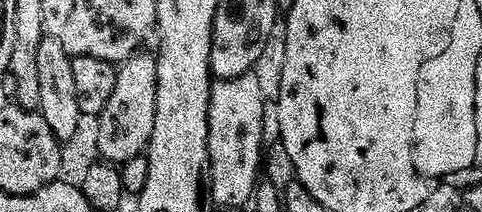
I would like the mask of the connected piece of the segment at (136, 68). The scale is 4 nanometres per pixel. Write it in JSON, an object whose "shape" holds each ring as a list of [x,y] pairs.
{"shape":[[[138,52],[120,63],[117,72],[115,93],[107,100],[101,117],[96,119],[97,150],[102,159],[110,164],[124,164],[127,160],[142,157],[149,149],[149,141],[155,132],[155,112],[157,111],[157,54]]]}

